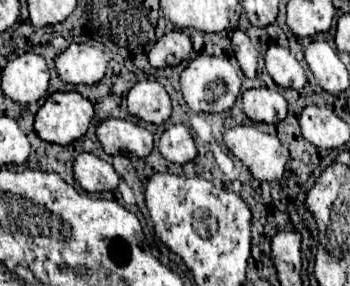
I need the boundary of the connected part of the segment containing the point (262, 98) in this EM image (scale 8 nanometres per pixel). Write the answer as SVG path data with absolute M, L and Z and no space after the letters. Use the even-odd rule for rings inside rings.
M269 88L245 90L243 110L253 122L277 124L287 116L287 102L279 92L273 92Z

